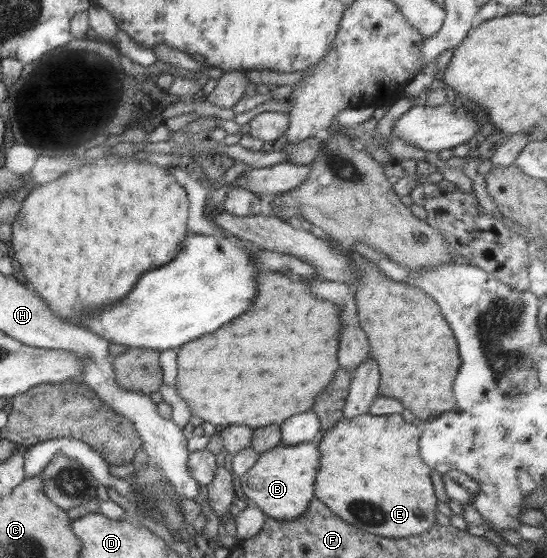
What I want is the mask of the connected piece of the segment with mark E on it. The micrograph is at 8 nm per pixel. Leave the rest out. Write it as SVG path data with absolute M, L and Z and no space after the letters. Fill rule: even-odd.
M400 414L392 415L356 415L352 419L338 419L329 431L320 431L317 440L318 452L320 453L319 467L317 468L317 475L314 480L314 496L318 499L331 513L338 516L346 523L357 527L359 530L365 531L372 535L379 535L384 538L404 538L410 535L420 535L422 531L426 531L435 523L436 502L434 491L432 490L432 481L430 481L430 469L422 462L419 457L419 436L421 435L421 428L418 422L407 423Z

